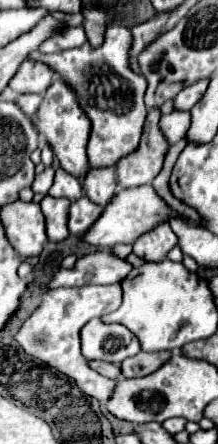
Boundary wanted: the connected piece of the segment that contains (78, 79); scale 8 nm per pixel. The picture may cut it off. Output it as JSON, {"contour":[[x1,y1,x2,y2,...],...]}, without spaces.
{"contour":[[108,25,104,33,104,43,100,47,84,43,76,49,56,51,50,55,40,51,32,51,28,55,30,61,40,61,62,77,62,81,76,93,82,111,92,121,88,141,90,167,114,167,118,159,122,159,124,155,128,155,138,147,142,125,146,119,144,107,146,79,132,71,128,55,130,47,132,47,132,33,128,33,126,29,118,29,118,25]]}

